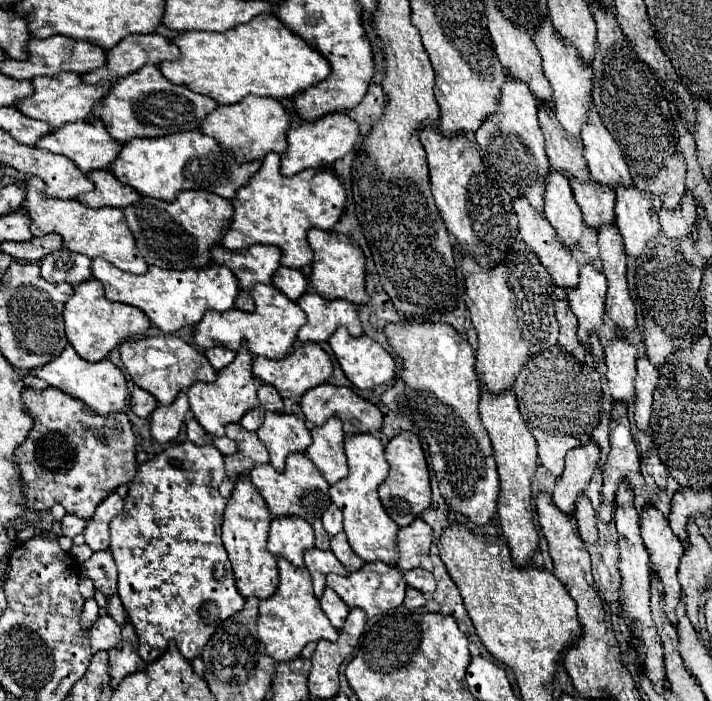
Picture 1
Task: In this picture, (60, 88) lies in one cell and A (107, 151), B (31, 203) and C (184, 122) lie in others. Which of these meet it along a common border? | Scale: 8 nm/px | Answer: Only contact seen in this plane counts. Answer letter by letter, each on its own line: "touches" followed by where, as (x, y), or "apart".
A: touches (68, 124)
B: apart
C: touches (99, 102)

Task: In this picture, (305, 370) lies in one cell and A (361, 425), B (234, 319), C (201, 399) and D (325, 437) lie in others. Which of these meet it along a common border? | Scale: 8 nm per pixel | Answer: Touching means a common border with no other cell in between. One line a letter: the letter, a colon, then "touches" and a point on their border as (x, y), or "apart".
A: touches (313, 387)
B: touches (272, 358)
C: touches (251, 372)
D: apart

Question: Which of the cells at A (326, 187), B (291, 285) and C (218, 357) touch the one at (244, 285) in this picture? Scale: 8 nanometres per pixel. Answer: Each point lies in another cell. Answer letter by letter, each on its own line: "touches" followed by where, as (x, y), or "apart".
A: touches (252, 245)
B: touches (273, 274)
C: apart

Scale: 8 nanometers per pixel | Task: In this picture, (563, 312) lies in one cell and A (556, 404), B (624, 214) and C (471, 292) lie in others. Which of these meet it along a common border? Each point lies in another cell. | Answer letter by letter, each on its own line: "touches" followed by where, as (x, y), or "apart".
A: touches (571, 353)
B: apart
C: touches (556, 320)

